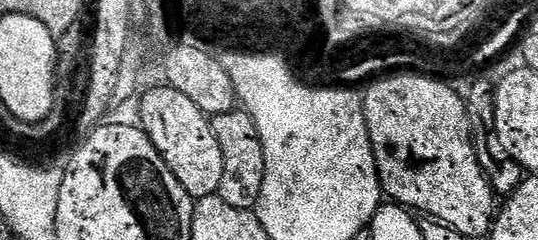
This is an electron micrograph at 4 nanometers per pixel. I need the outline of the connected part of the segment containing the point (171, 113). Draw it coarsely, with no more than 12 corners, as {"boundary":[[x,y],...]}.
{"boundary":[[165,85],[144,96],[149,140],[193,201],[218,194],[210,116]]}

